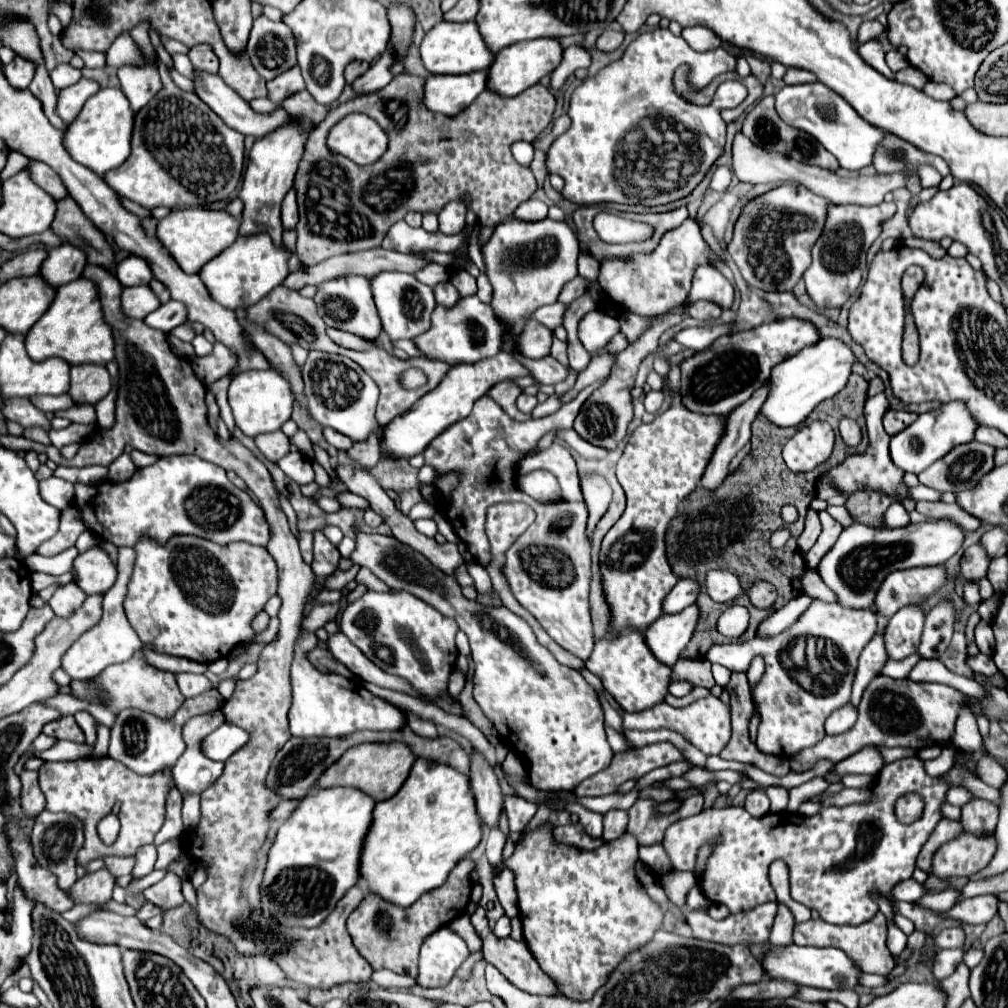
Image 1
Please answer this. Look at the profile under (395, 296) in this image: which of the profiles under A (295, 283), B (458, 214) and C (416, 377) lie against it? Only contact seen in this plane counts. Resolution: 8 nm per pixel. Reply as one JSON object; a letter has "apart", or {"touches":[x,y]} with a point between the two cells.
{"A":{"touches":[392,270]},"B":"apart","C":"apart"}

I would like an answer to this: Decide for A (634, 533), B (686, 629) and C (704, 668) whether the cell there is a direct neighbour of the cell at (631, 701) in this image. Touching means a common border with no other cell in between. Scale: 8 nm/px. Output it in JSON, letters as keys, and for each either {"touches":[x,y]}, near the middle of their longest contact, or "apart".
{"A":{"touches":[628,631]},"B":{"touches":[654,654]},"C":{"touches":[670,674]}}

